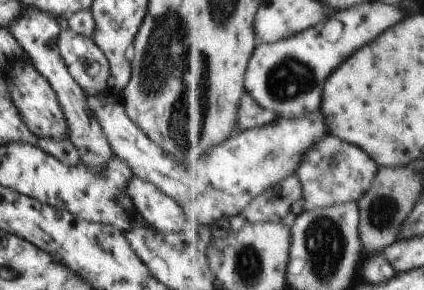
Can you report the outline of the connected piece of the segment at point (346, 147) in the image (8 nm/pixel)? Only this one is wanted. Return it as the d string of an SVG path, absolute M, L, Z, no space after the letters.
M331 134L310 150L297 175L303 182L308 209L315 209L359 202L373 188L380 170L381 166L377 160L374 160L366 150Z

